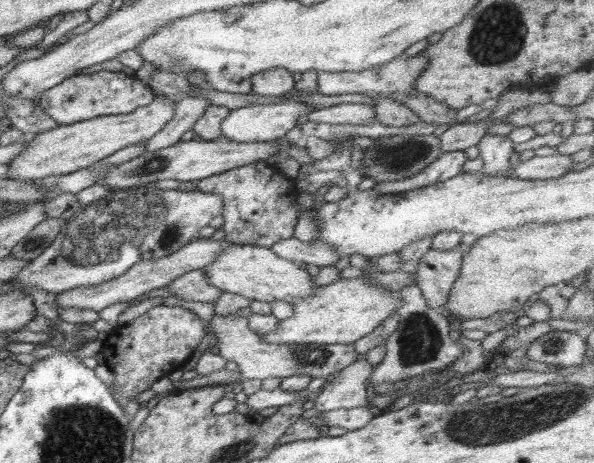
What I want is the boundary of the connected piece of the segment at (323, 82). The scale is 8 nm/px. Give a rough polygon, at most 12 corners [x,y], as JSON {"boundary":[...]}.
{"boundary":[[422,54],[362,71],[318,72],[319,92],[403,93],[426,69]]}

